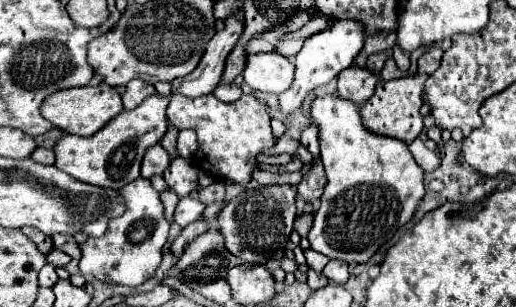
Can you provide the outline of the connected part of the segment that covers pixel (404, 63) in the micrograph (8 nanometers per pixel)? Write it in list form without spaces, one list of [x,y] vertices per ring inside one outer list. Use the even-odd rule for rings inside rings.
[[[394,47],[394,49],[392,49],[392,55],[394,55],[394,59],[396,59],[398,69],[406,73],[406,71],[410,69],[410,53],[404,53],[404,51],[400,51],[398,47]]]

